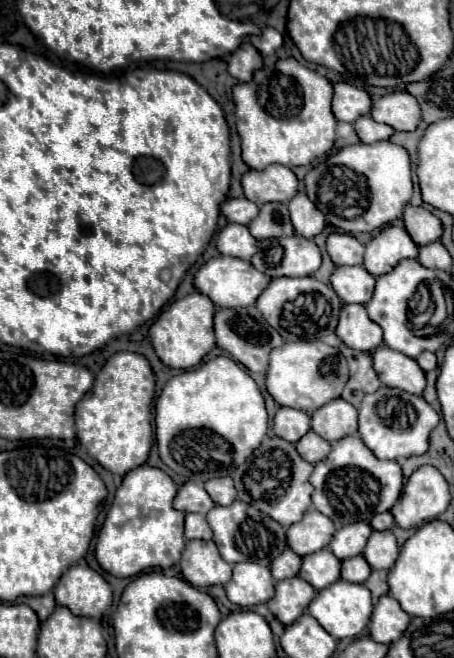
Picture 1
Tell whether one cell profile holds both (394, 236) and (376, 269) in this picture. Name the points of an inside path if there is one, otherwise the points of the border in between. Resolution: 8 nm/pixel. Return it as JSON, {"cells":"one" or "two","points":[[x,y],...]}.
{"cells":"one","points":[[384,252]]}

